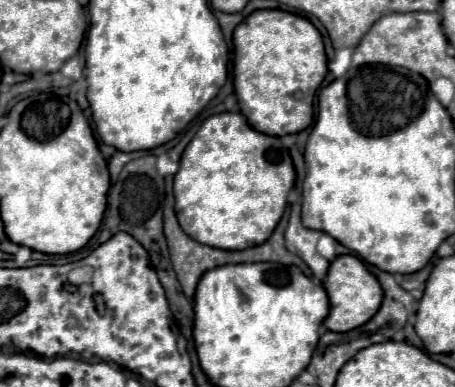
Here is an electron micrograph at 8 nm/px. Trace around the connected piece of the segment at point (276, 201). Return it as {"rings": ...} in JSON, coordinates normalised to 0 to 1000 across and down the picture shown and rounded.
{"rings":[[[484,292],[457,302],[400,395],[396,437],[380,470],[387,556],[396,587],[435,628],[479,643],[545,643],[580,628],[611,581],[629,509],[646,478],[646,426],[633,385],[611,354],[580,349],[545,323],[527,292]]]}

